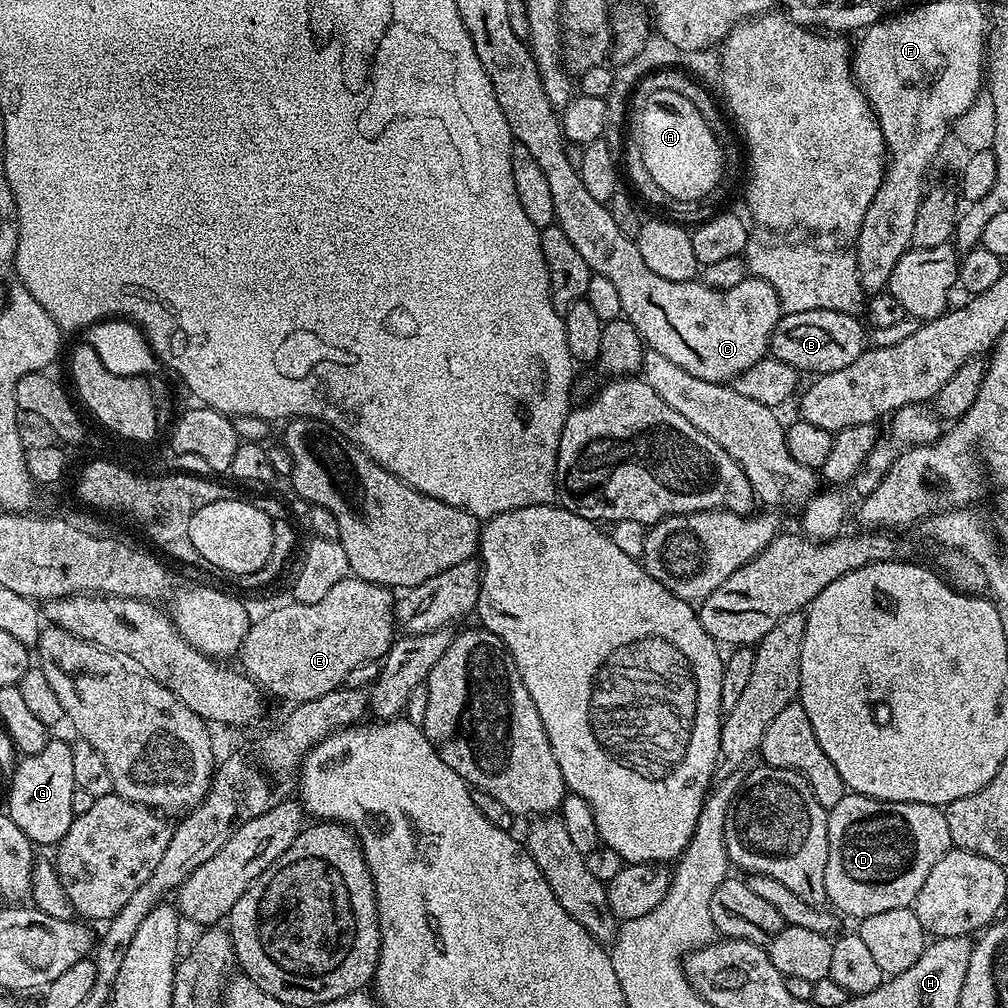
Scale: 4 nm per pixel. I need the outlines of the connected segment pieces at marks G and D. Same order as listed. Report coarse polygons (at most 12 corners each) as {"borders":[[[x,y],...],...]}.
{"borders":[[[49,739],[10,775],[6,814],[33,845],[72,828],[72,744]],[[846,794],[827,903],[915,905],[952,851],[943,807]]]}

